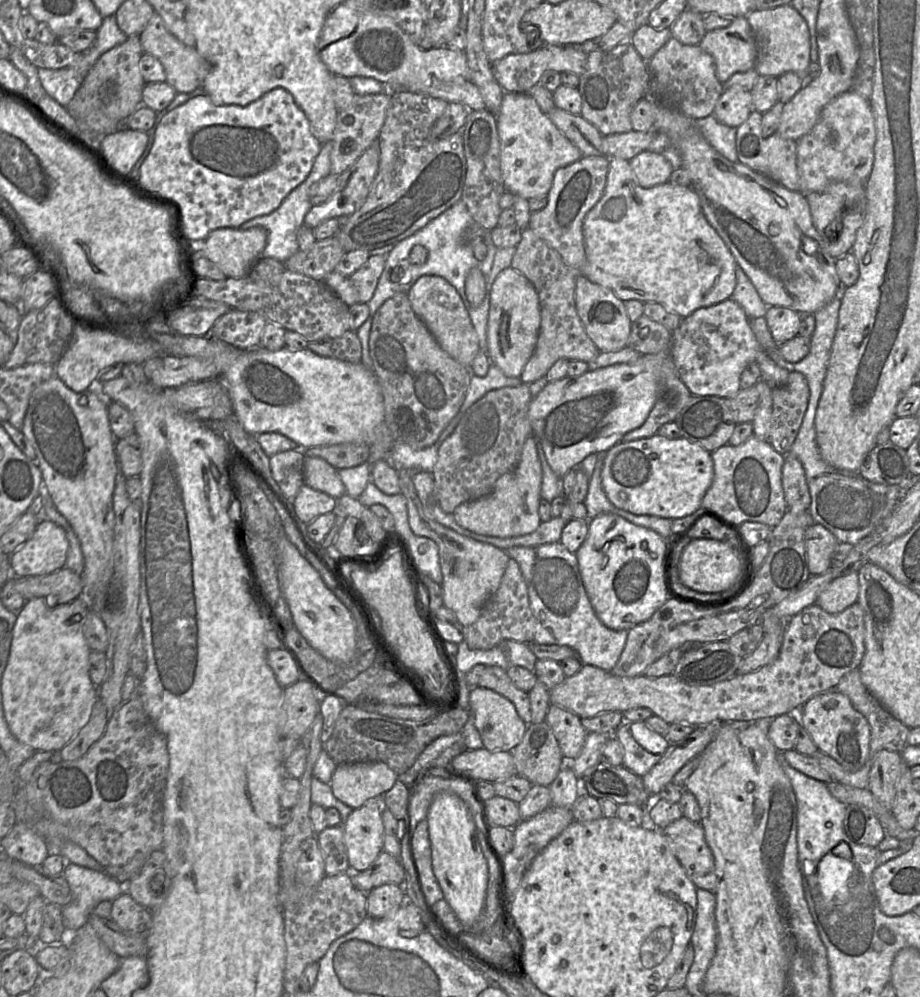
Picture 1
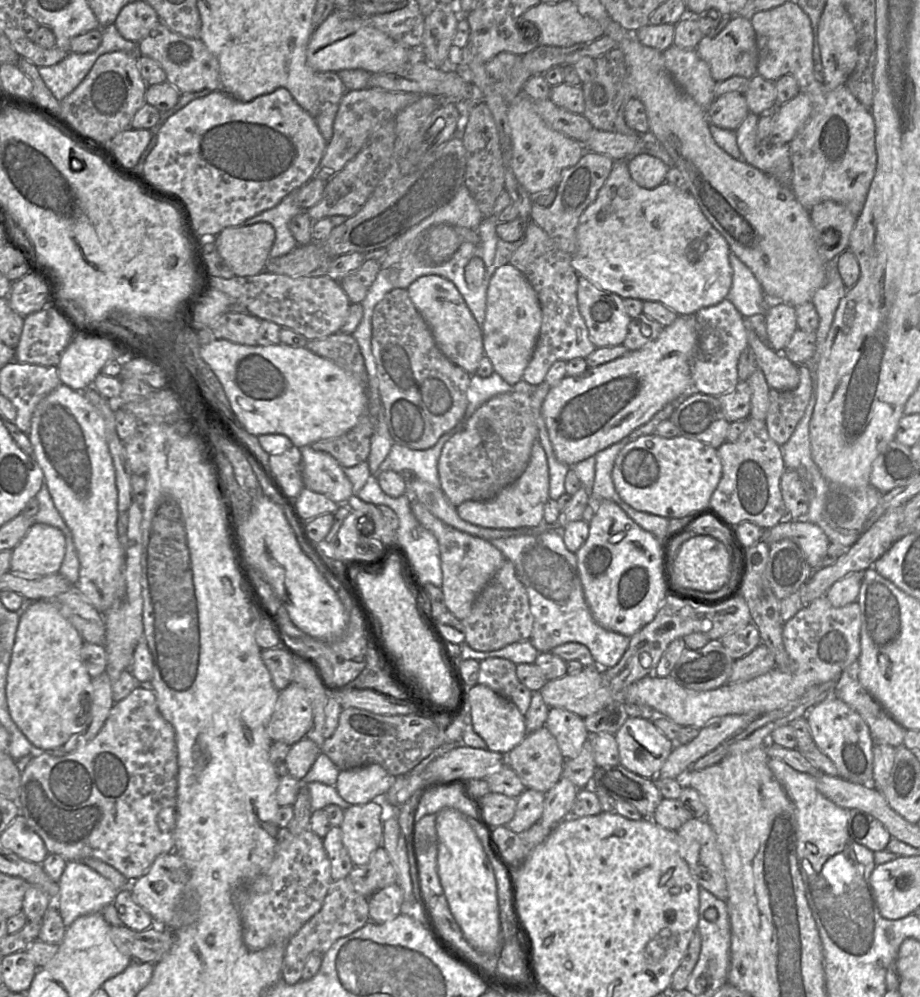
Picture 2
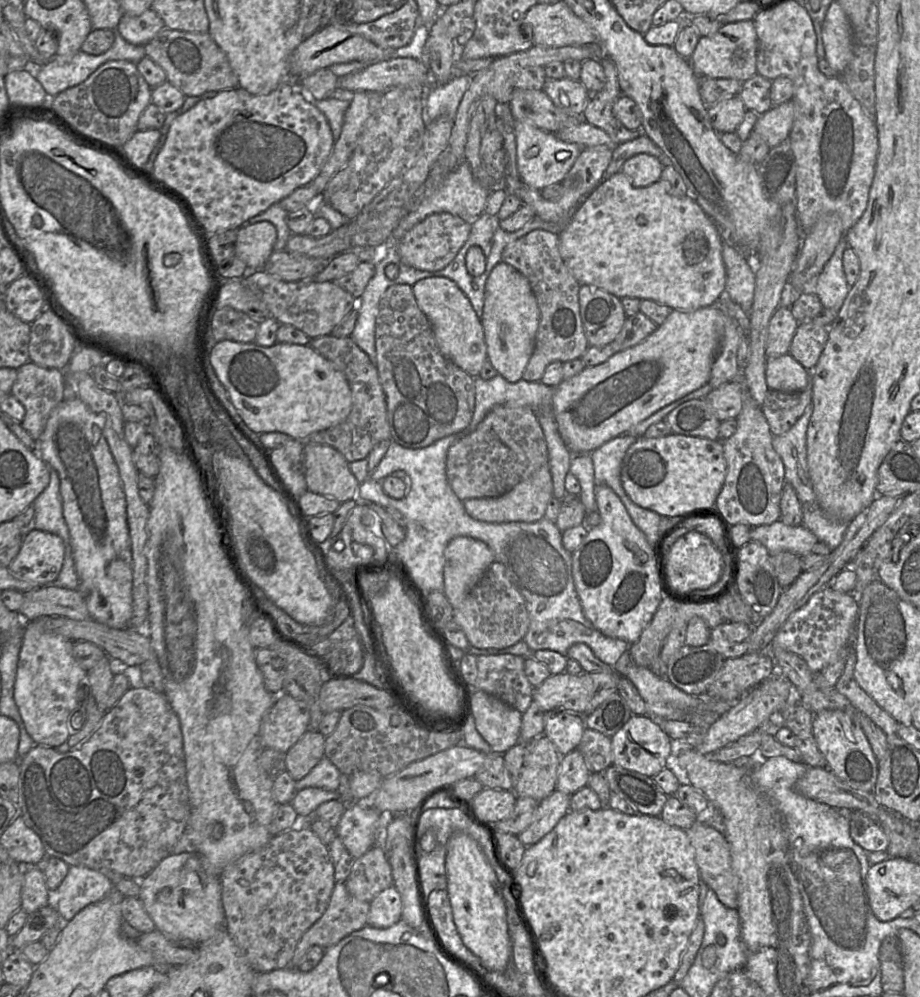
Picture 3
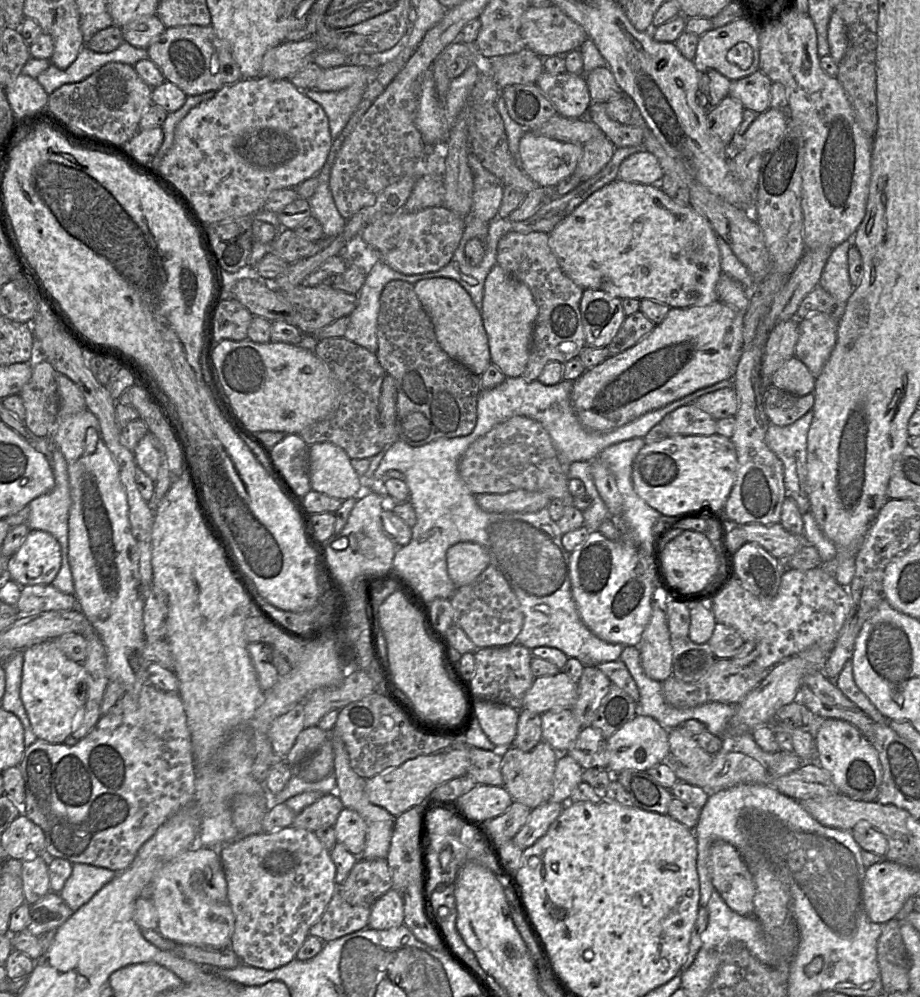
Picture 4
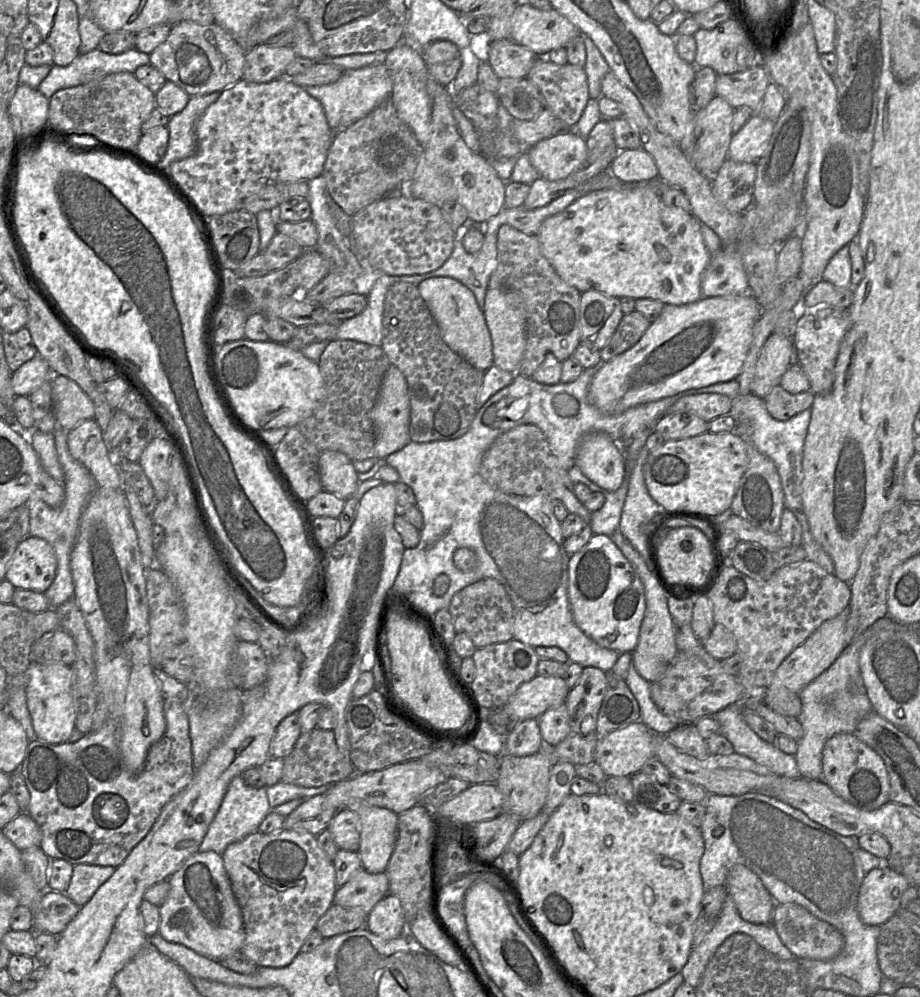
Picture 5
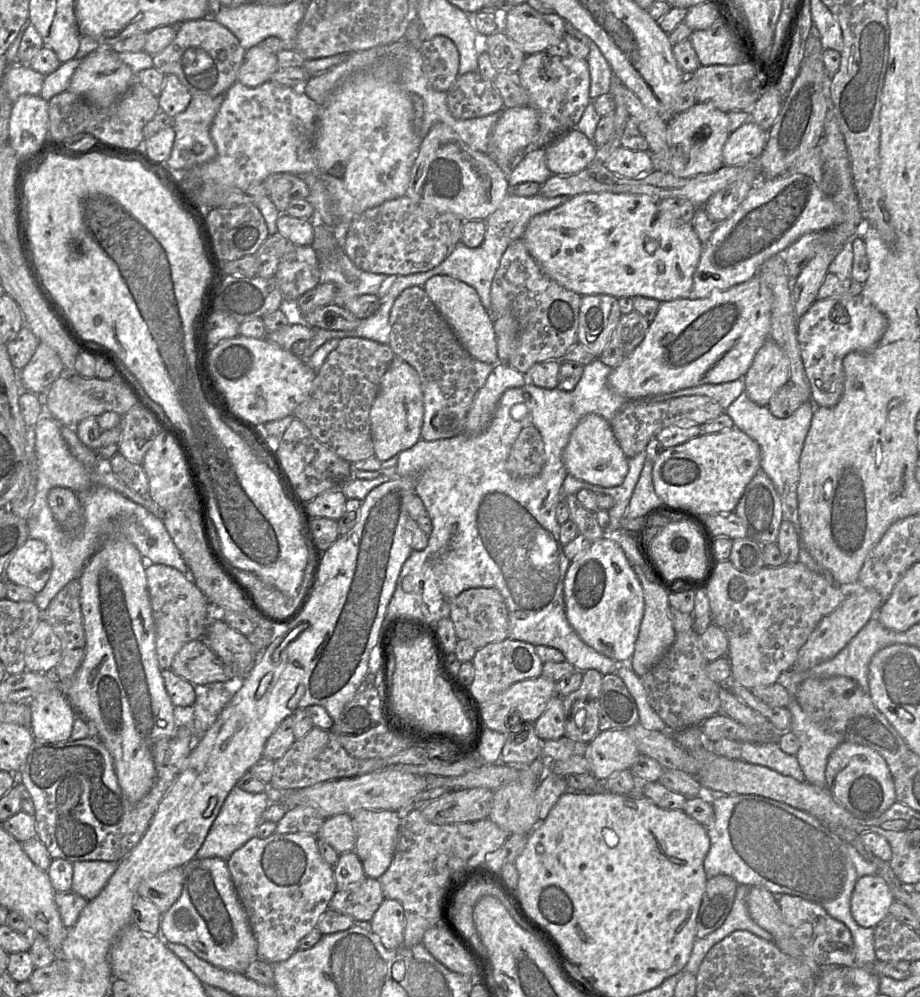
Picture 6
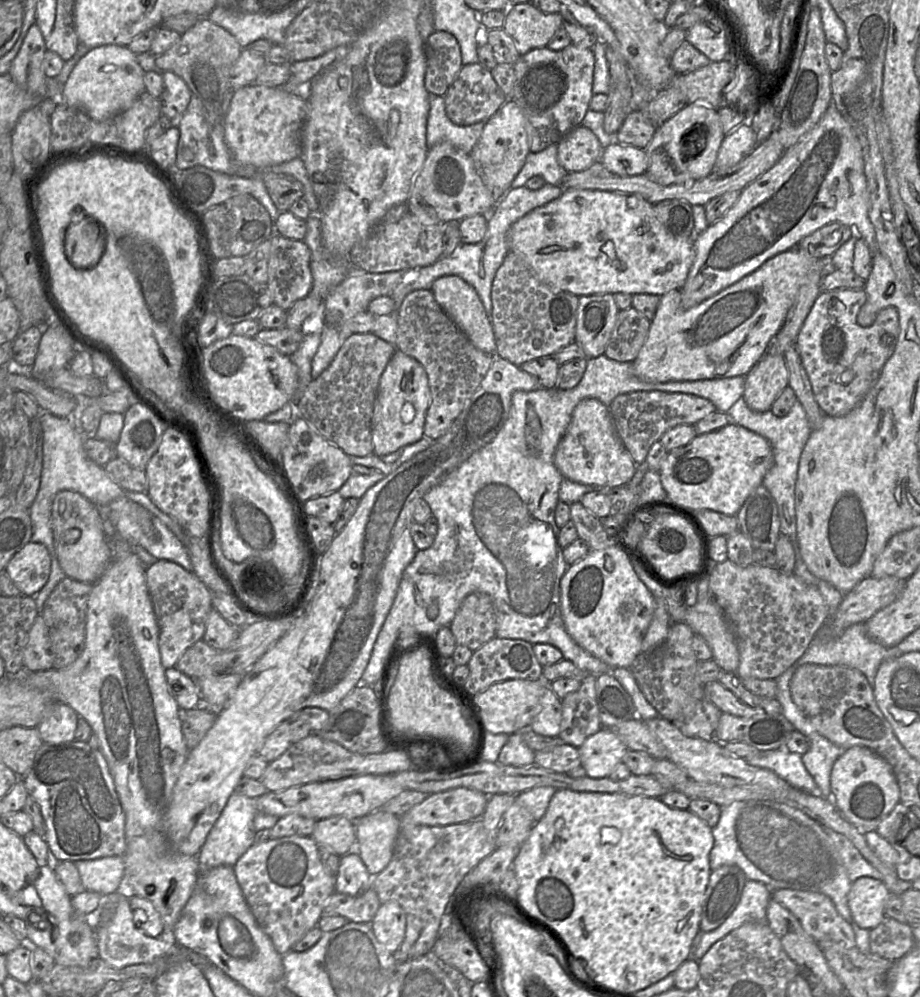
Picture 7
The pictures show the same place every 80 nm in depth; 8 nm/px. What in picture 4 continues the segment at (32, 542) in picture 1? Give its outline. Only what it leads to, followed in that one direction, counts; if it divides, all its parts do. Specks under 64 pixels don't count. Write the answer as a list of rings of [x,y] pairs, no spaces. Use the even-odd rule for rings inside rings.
[[[29,530],[21,546],[7,559],[7,575],[20,586],[51,584],[60,566],[57,539],[42,530]]]

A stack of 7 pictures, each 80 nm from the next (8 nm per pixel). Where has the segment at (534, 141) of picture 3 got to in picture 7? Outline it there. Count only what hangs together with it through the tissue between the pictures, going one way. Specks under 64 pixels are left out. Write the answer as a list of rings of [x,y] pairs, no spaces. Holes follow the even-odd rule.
[[[580,125],[557,143],[557,161],[568,173],[580,172],[599,161],[603,149],[593,131]]]

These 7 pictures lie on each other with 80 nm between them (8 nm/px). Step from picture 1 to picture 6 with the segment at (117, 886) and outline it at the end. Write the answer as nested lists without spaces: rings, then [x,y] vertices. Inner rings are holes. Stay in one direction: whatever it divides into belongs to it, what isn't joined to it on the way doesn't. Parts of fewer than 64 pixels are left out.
[[[80,861],[73,863],[72,892],[90,901],[97,897],[118,868],[115,861]]]

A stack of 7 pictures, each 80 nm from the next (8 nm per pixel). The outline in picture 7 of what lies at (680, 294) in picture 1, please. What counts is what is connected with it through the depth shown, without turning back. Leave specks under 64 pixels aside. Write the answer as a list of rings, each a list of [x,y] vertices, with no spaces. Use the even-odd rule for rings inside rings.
[[[564,189],[562,195],[516,221],[509,231],[509,250],[520,255],[535,277],[554,290],[576,296],[627,293],[659,297],[680,290],[694,263],[693,238],[675,237],[657,219],[654,205],[635,194],[593,189]]]

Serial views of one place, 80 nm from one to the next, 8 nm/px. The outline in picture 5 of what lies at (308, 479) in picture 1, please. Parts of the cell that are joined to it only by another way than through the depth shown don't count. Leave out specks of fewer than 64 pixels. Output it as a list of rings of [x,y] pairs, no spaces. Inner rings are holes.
[[[321,451],[319,475],[323,490],[343,499],[352,497],[359,484],[353,461],[339,451]]]

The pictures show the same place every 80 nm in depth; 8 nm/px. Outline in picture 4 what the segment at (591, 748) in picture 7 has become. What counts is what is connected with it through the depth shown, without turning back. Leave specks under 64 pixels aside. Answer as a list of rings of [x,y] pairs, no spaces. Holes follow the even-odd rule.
[[[636,715],[607,738],[607,769],[612,774],[617,774],[626,769],[647,771],[653,766],[667,761],[670,757],[668,736],[669,730],[654,718],[646,715]]]

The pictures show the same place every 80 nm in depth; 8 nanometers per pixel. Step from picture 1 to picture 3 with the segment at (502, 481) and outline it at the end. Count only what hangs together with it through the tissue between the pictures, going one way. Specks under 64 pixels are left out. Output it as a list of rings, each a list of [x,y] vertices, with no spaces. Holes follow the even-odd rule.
[[[549,462],[541,466],[530,478],[518,483],[509,492],[494,498],[470,498],[464,502],[466,512],[474,519],[488,523],[533,523],[545,515],[553,496],[553,481]]]

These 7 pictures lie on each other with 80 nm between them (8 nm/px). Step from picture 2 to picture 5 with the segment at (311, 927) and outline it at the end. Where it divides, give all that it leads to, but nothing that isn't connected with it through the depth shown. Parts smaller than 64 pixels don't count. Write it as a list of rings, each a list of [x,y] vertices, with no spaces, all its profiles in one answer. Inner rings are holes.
[[[333,903],[318,920],[315,929],[326,939],[362,928],[367,916],[361,909],[346,908]]]

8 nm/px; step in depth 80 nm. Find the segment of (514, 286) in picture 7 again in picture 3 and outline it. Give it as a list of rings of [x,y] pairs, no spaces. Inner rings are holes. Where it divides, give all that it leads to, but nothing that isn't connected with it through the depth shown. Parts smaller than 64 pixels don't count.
[[[535,229],[509,243],[502,261],[517,269],[529,281],[540,310],[539,326],[533,354],[523,373],[529,382],[540,381],[546,367],[554,361],[562,363],[581,358],[589,348],[579,306],[580,284],[568,270],[559,252],[559,236]]]

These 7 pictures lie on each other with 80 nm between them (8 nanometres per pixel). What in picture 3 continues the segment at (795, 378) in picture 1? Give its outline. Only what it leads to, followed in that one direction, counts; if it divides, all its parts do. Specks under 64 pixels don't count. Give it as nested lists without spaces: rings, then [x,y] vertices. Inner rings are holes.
[[[810,371],[808,385],[802,392],[784,393],[769,389],[762,411],[774,436],[785,434],[796,424],[811,404],[812,394],[813,378]]]

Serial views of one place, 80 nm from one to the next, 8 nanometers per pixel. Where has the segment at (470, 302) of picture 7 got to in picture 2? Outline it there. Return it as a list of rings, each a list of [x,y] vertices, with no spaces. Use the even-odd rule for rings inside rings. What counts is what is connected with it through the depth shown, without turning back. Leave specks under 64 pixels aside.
[[[438,275],[422,276],[408,287],[408,294],[429,326],[439,350],[470,375],[476,374],[479,363],[485,355],[483,331],[455,284]]]

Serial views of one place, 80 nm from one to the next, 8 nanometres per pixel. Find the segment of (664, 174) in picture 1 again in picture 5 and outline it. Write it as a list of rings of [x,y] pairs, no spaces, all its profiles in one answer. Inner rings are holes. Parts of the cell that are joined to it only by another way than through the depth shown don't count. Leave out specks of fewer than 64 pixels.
[[[642,148],[619,151],[609,169],[623,183],[651,183],[659,177],[656,163]]]

